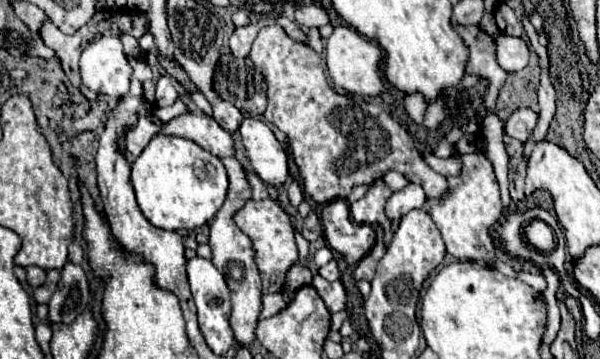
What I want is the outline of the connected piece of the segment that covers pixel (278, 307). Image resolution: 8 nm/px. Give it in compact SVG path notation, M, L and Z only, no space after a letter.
M272 293L272 295L264 295L262 297L262 311L260 311L260 319L266 319L266 317L272 317L274 313L280 313L282 309L286 309L286 303L282 299L280 293Z

